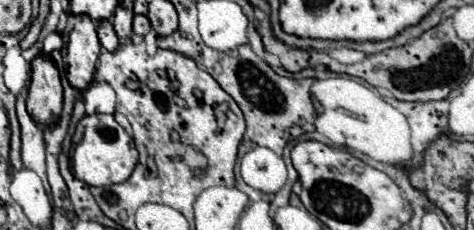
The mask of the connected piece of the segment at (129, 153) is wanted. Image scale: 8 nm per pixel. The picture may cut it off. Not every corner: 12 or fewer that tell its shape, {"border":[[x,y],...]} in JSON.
{"border":[[85,115],[73,175],[87,185],[129,179],[133,139],[113,115]]}

